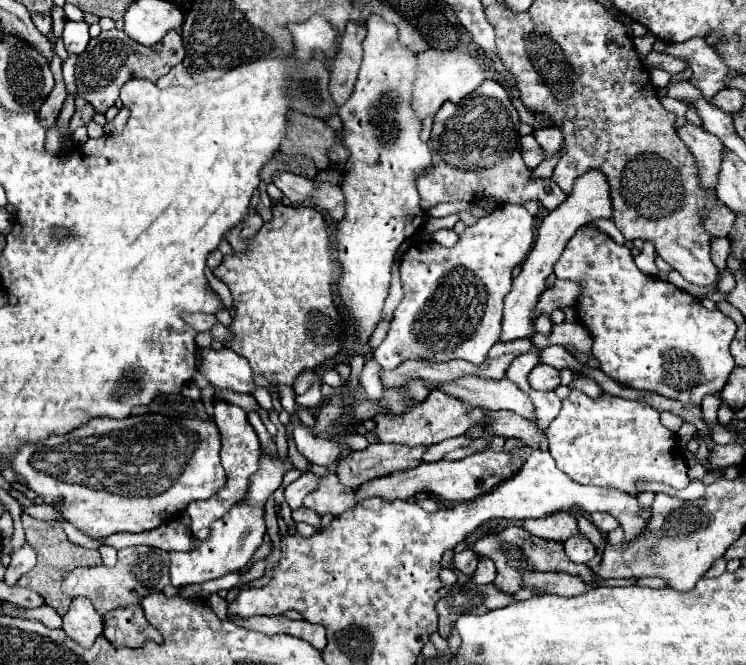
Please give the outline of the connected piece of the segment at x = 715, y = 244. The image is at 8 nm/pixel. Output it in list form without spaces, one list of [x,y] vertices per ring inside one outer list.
[[[711,239],[711,259],[719,267],[719,271],[725,269],[727,255],[729,255],[729,239]]]

